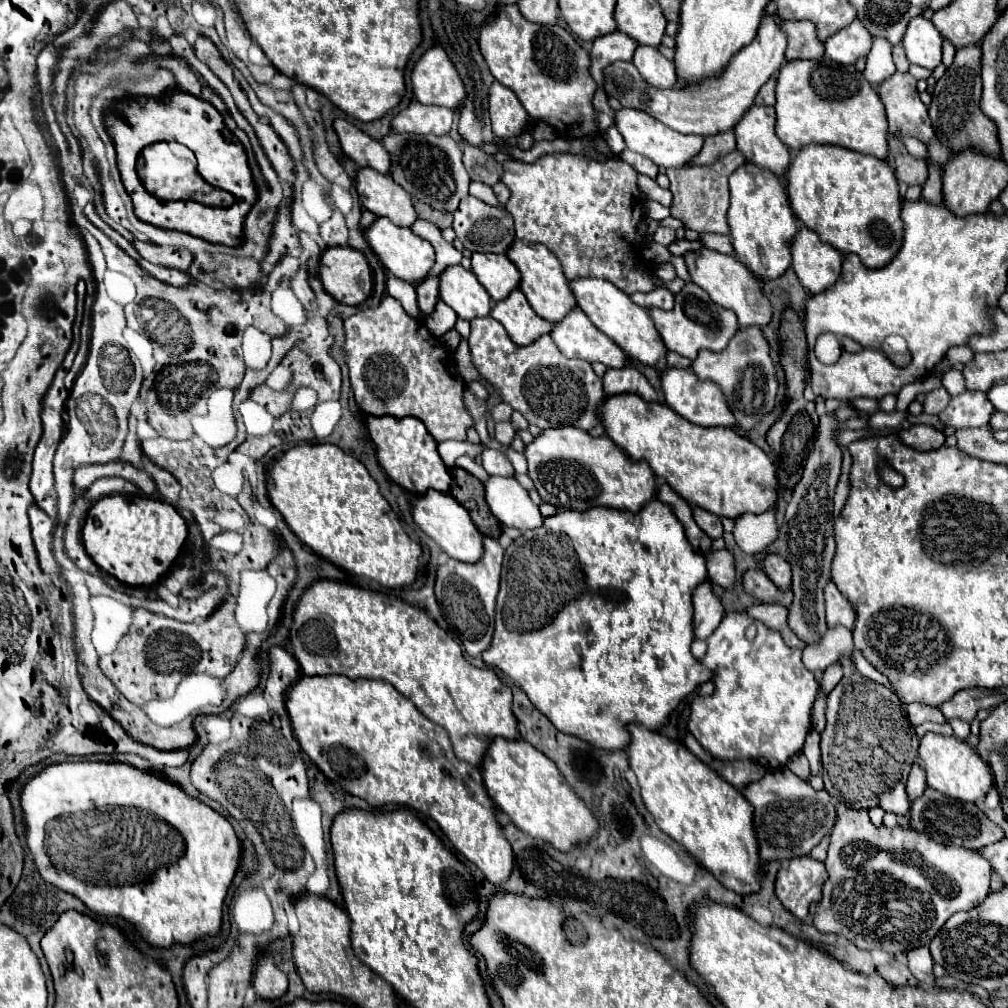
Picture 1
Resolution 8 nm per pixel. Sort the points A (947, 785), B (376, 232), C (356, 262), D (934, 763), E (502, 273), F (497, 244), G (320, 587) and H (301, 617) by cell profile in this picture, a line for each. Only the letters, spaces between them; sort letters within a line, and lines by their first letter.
A D
B
C
E
F
G H

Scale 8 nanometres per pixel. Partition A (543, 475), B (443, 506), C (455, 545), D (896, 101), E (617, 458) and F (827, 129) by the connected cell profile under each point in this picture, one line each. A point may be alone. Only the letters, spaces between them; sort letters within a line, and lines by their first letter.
A E
B C
D
F

